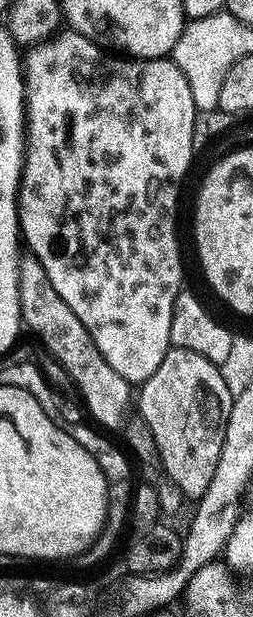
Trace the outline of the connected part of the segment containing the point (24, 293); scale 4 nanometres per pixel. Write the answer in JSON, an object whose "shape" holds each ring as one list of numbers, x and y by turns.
{"shape":[[30,255,19,258,19,315,22,324,26,328,28,325,39,336,40,343,55,356,56,363,71,376,72,383,79,388,79,393,91,412,90,420,104,430,118,430,124,424,125,414,128,412,127,400,130,397,132,400,133,397,132,386,124,377,117,375,117,371,113,371,109,363,105,363,101,351,97,351,97,343,93,343,81,319,77,319,77,315,69,311,69,303,65,303,65,299,61,299,61,295,53,291,53,283,49,283,45,267,41,267,37,258]]}

